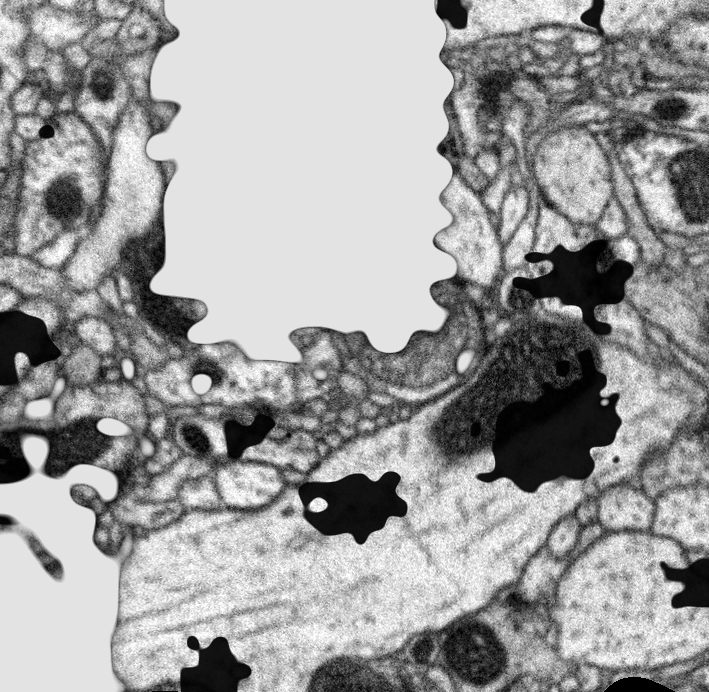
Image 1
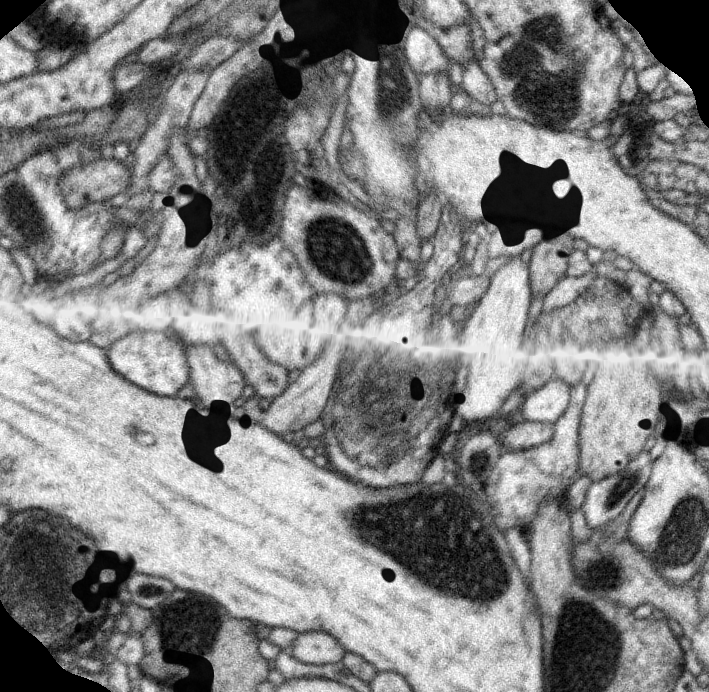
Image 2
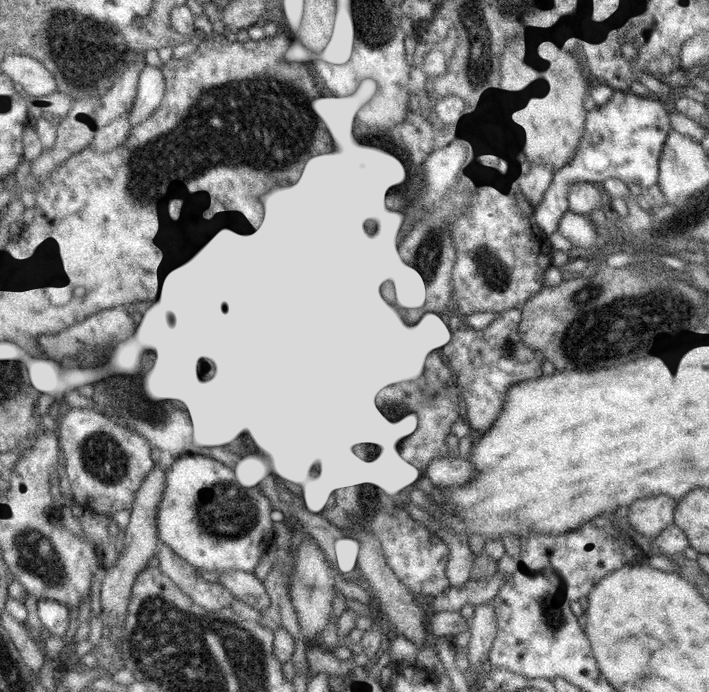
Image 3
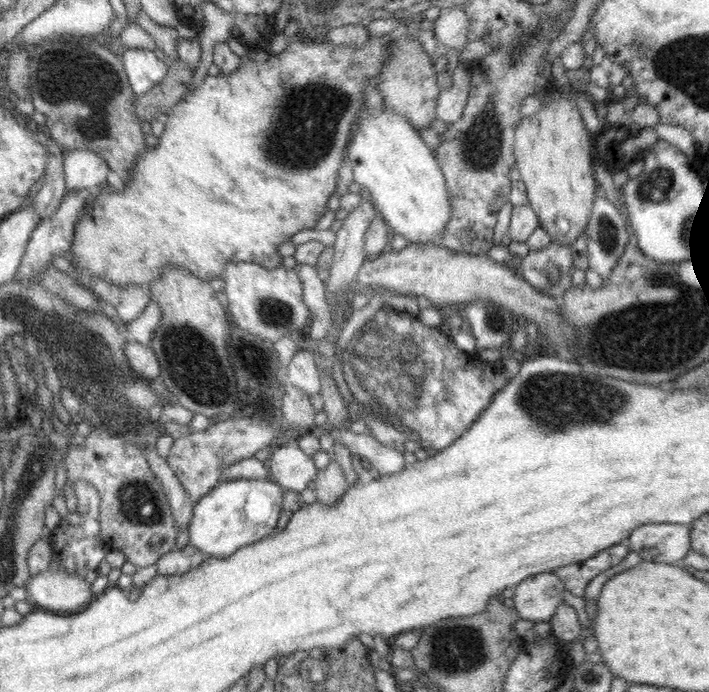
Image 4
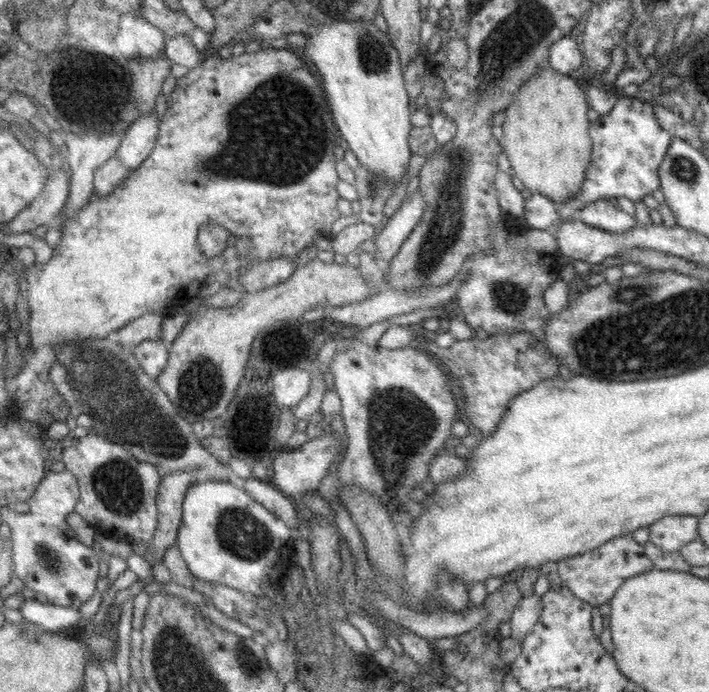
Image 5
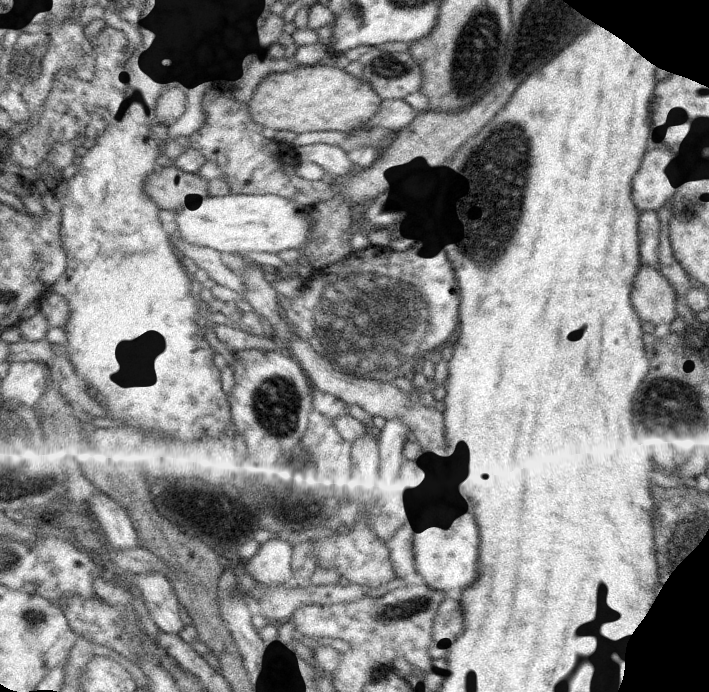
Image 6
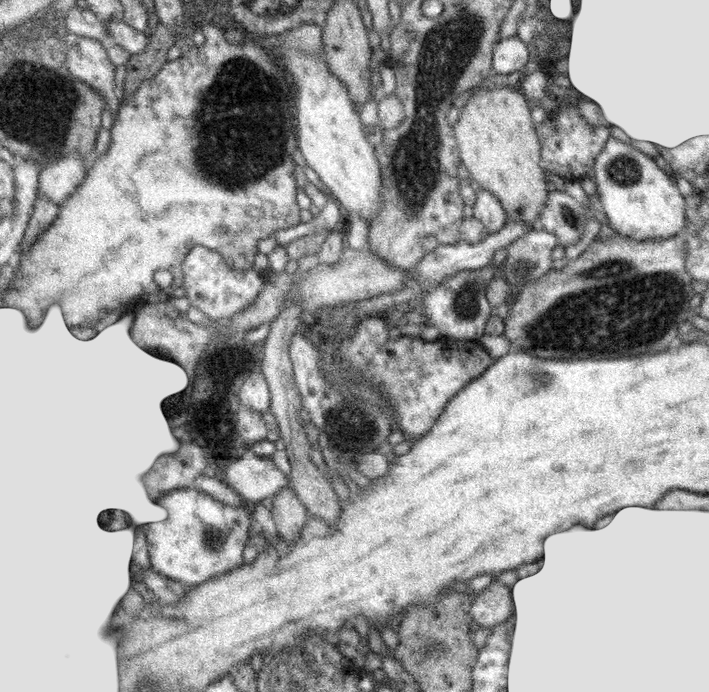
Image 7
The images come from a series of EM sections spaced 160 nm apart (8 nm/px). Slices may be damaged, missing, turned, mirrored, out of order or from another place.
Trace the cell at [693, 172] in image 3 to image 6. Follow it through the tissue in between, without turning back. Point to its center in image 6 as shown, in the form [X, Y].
[405, 3]

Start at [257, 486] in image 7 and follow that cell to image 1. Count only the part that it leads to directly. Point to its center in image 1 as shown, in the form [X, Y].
[298, 453]

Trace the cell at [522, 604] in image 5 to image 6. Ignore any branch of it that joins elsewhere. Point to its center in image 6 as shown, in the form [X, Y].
[653, 300]

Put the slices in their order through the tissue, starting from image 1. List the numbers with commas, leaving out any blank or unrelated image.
1, 2, 6, 4, 7, 5, 3

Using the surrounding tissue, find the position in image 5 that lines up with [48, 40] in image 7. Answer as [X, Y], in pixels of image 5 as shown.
[106, 30]

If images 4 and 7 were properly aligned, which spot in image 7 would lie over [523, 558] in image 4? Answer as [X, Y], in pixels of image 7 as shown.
[488, 554]

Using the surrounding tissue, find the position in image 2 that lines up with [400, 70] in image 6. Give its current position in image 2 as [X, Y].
[624, 492]

